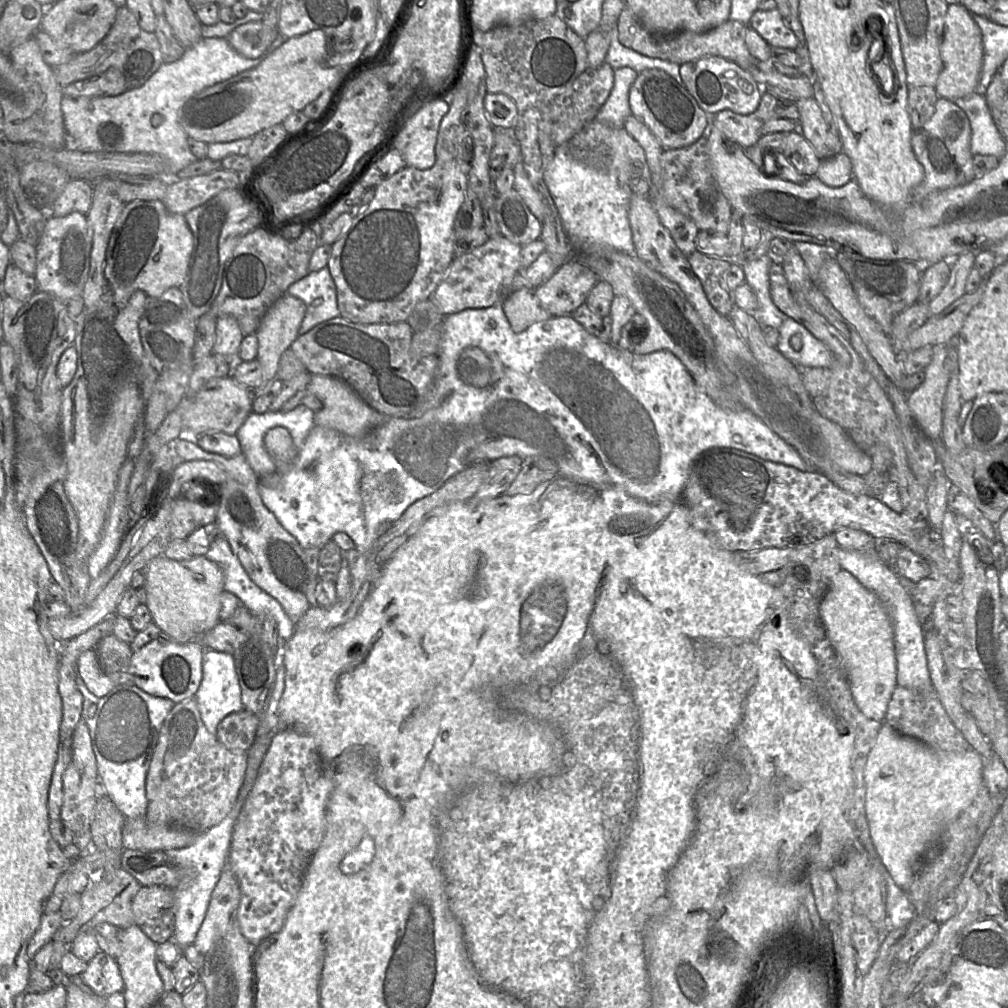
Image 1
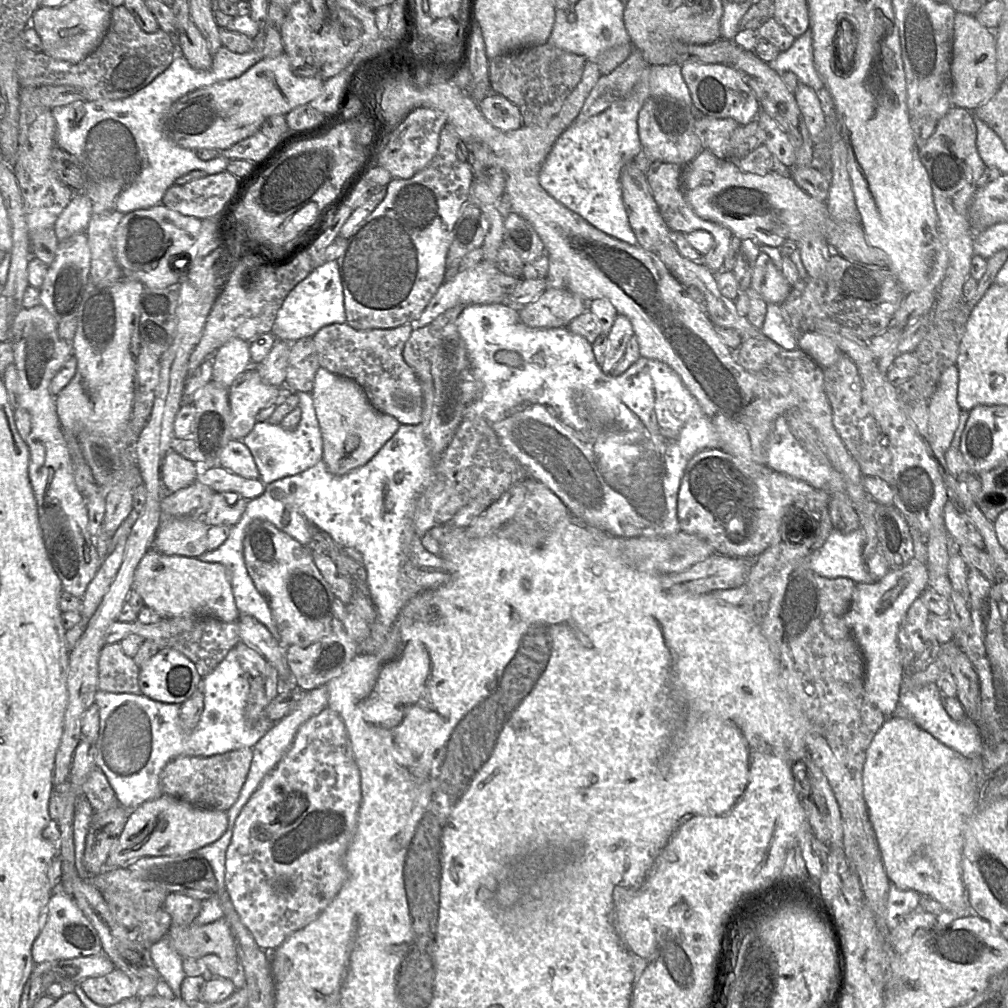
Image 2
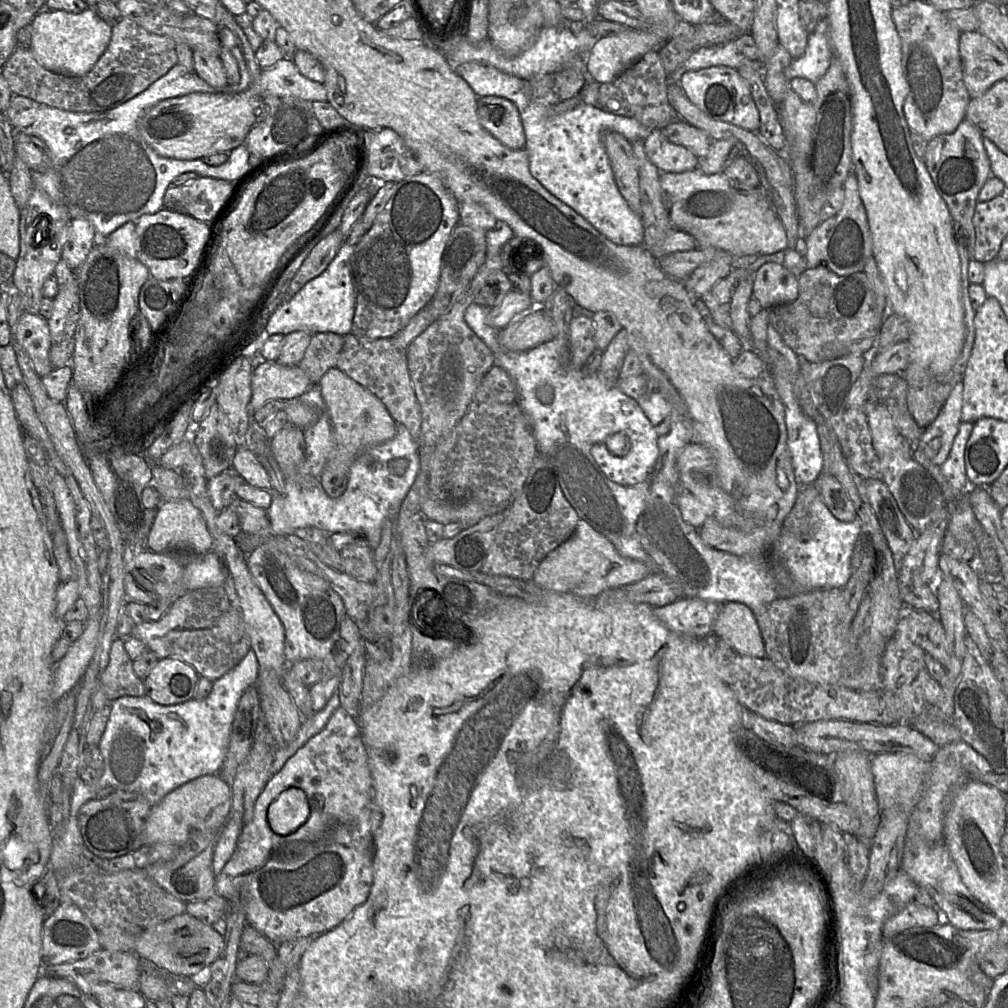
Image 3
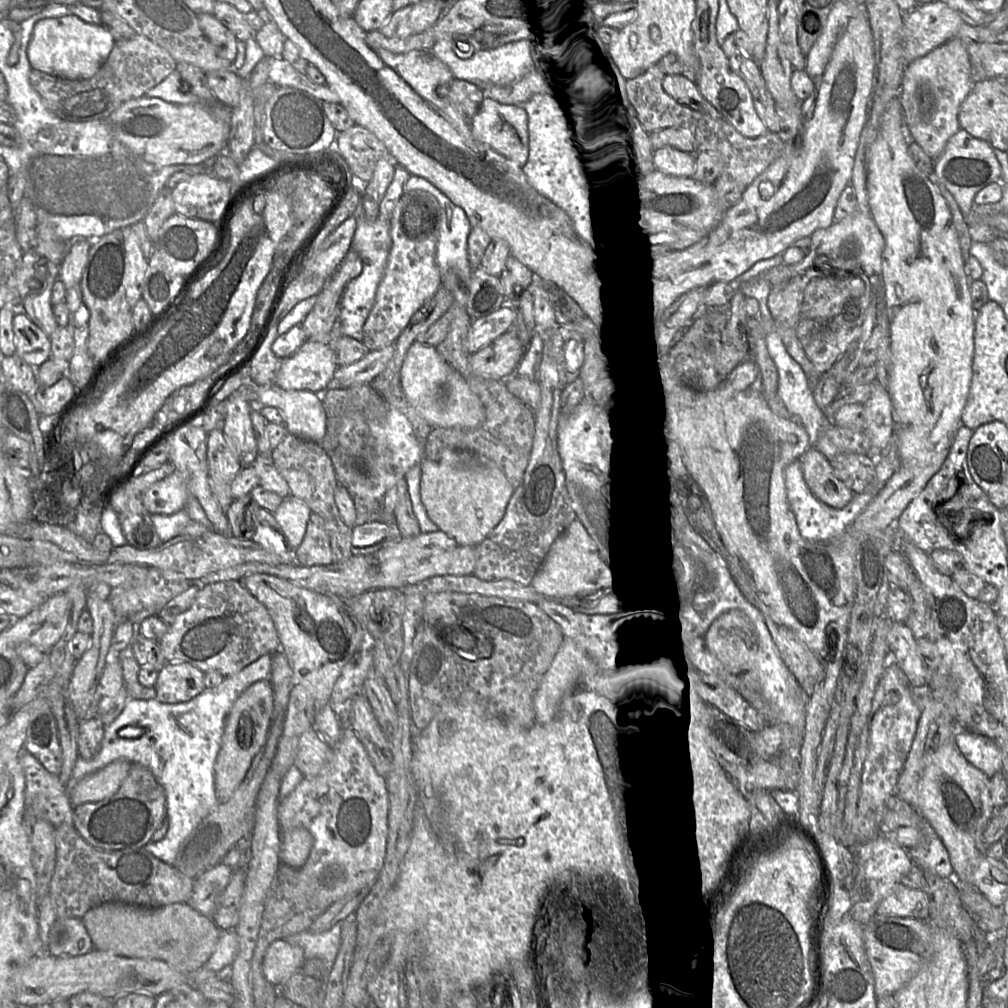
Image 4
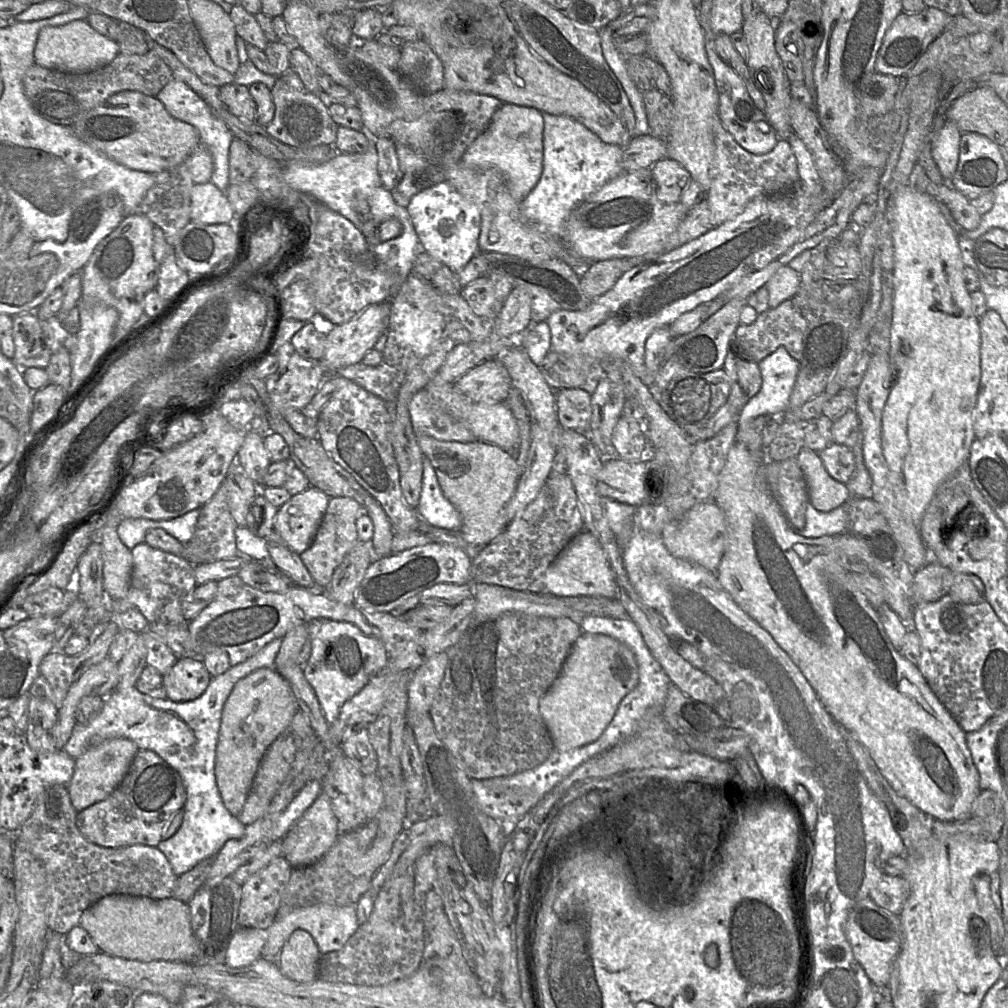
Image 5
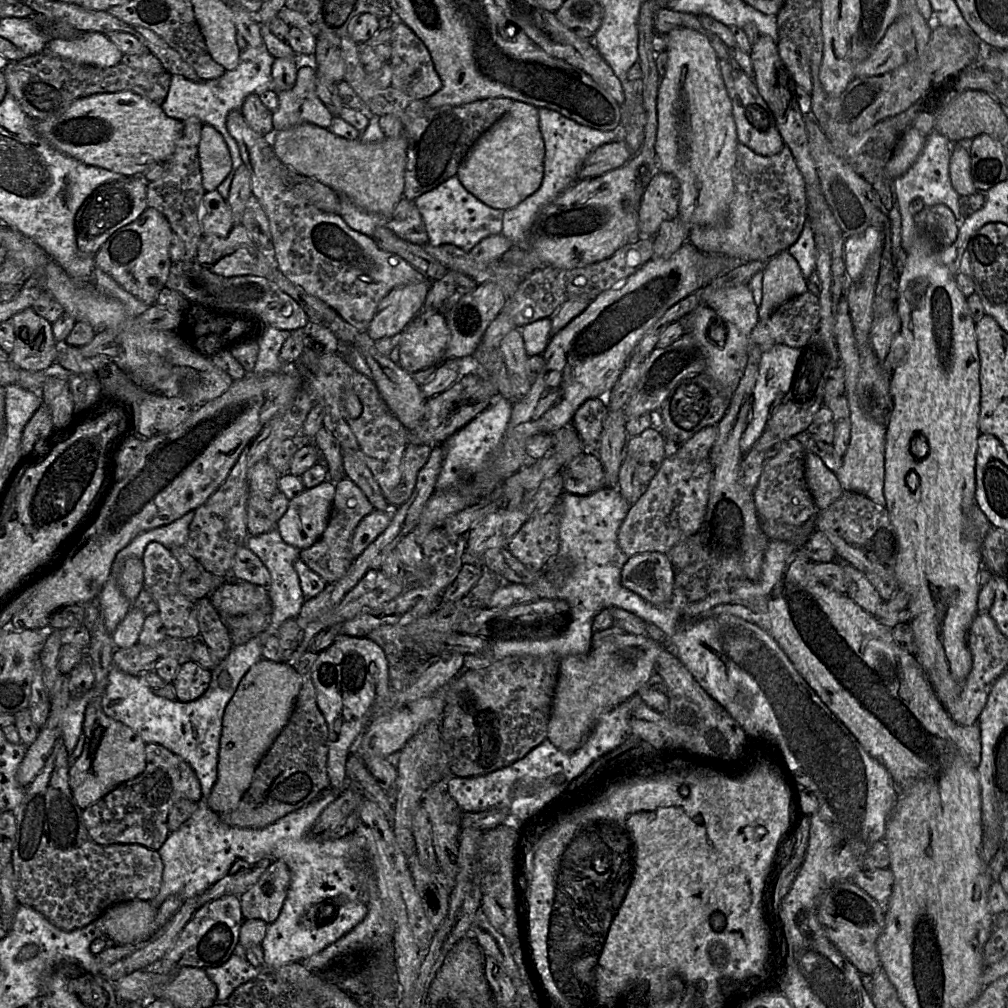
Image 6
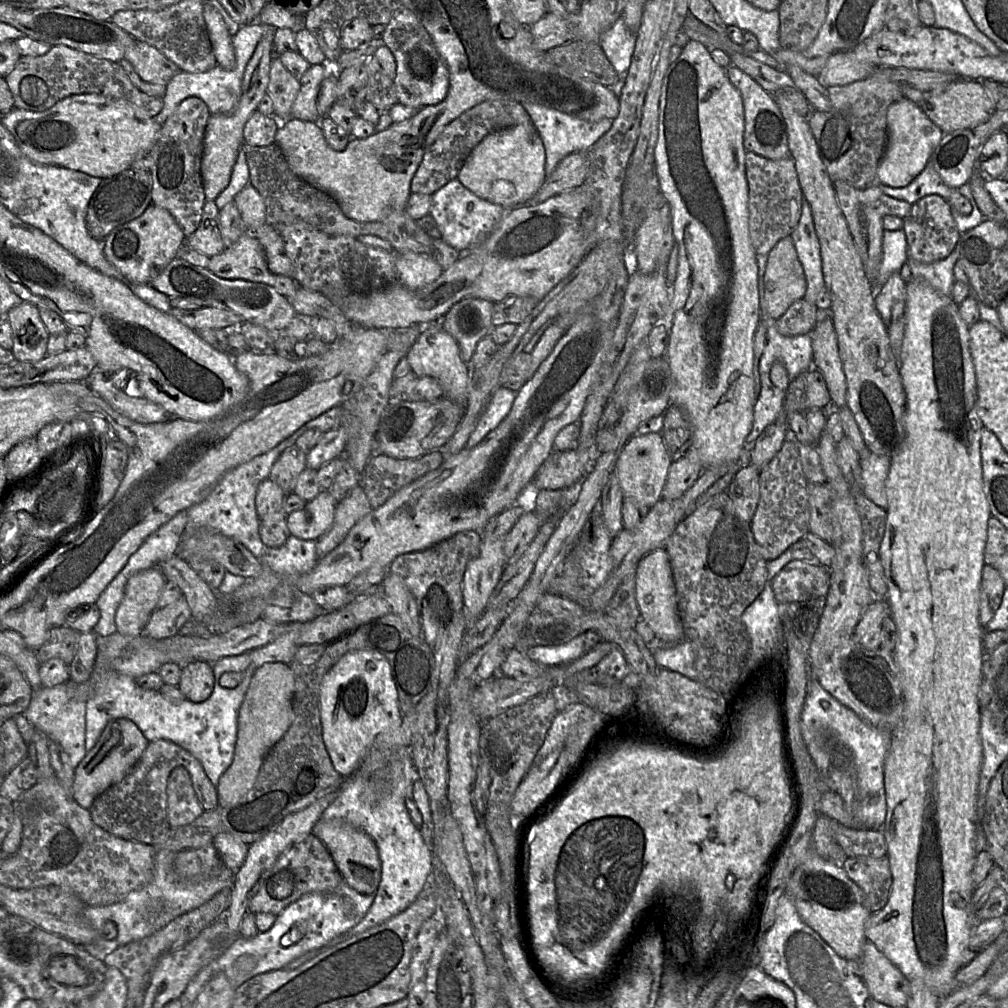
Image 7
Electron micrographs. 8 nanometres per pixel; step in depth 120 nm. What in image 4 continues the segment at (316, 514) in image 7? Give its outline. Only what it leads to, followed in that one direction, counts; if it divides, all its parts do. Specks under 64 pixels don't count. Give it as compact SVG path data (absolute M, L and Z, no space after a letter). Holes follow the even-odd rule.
M291 495L284 498L273 512L289 546L294 550L304 538L310 514L306 503Z

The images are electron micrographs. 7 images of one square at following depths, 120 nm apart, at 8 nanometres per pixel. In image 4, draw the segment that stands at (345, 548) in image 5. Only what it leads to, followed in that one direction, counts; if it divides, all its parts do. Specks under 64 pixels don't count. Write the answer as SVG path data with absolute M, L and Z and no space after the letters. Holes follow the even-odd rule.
M311 512L304 538L295 553L303 566L328 566L336 562L330 536L318 514Z

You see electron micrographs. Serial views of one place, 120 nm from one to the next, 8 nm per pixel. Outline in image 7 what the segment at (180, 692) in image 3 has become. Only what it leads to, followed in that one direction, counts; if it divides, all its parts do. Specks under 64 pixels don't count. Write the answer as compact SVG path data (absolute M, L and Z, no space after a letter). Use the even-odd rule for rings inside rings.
M194 661L182 667L178 687L186 700L200 703L211 696L214 683L213 665L205 661Z

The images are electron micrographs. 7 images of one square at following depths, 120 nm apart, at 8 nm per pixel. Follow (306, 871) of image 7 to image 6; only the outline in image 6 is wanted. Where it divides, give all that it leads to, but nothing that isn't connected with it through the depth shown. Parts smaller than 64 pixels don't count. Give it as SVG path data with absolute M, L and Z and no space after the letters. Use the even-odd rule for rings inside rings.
M275 860L260 879L240 896L245 920L275 922L282 910L291 882L291 873L283 860Z

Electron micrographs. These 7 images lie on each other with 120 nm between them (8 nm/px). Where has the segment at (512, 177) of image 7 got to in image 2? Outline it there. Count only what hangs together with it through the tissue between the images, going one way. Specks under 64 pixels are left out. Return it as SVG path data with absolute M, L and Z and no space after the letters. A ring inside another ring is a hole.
M488 95L478 108L485 119L500 131L509 132L522 126L519 108L502 95Z

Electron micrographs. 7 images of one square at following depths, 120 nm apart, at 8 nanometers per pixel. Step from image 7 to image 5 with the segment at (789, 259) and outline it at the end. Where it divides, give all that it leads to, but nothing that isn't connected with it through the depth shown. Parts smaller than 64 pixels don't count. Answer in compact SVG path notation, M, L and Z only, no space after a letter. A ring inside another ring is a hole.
M783 265L767 283L769 308L774 308L796 295L802 286L801 272Z

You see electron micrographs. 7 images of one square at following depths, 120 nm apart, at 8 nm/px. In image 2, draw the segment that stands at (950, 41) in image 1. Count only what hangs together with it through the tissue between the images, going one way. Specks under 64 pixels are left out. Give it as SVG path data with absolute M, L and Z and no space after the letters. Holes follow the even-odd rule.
M956 12L954 17L954 41L951 60L953 83L951 94L952 104L968 111L975 111L979 106L987 102L996 93L1002 83L997 74L996 62L995 34L981 25L974 15Z

